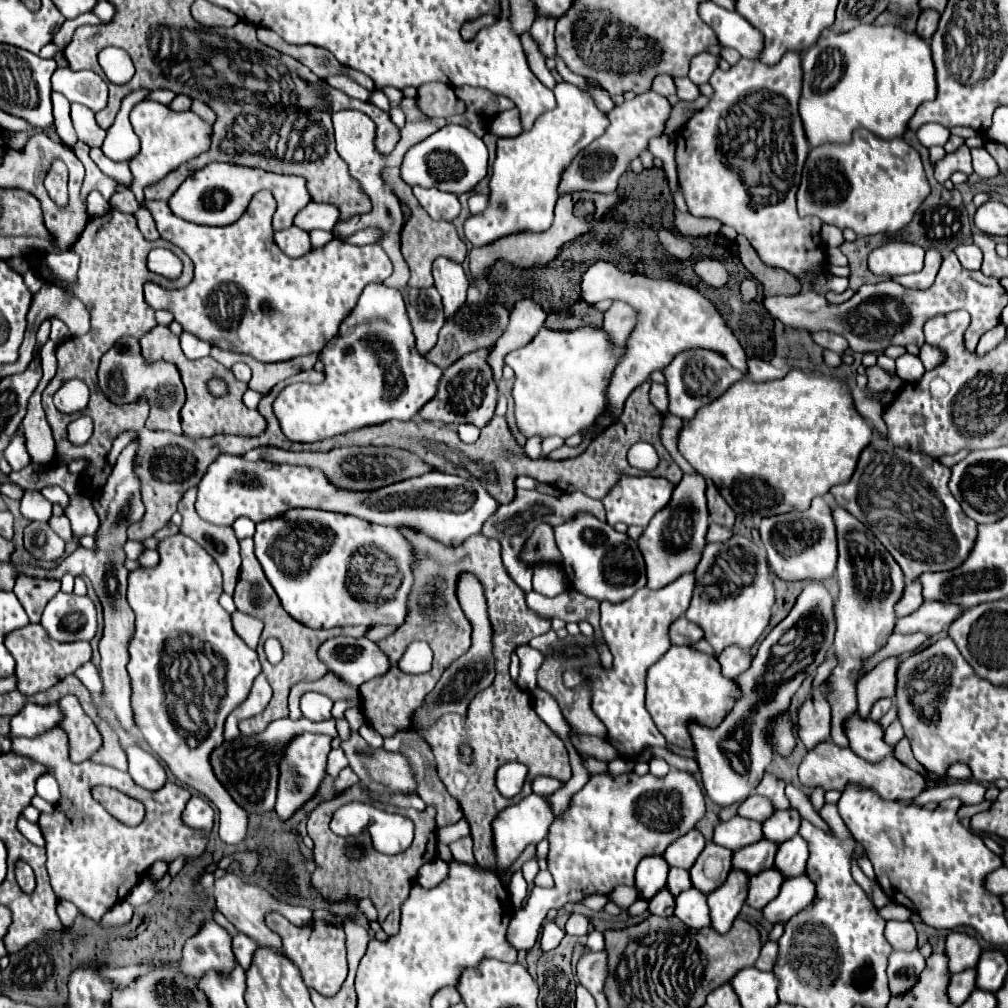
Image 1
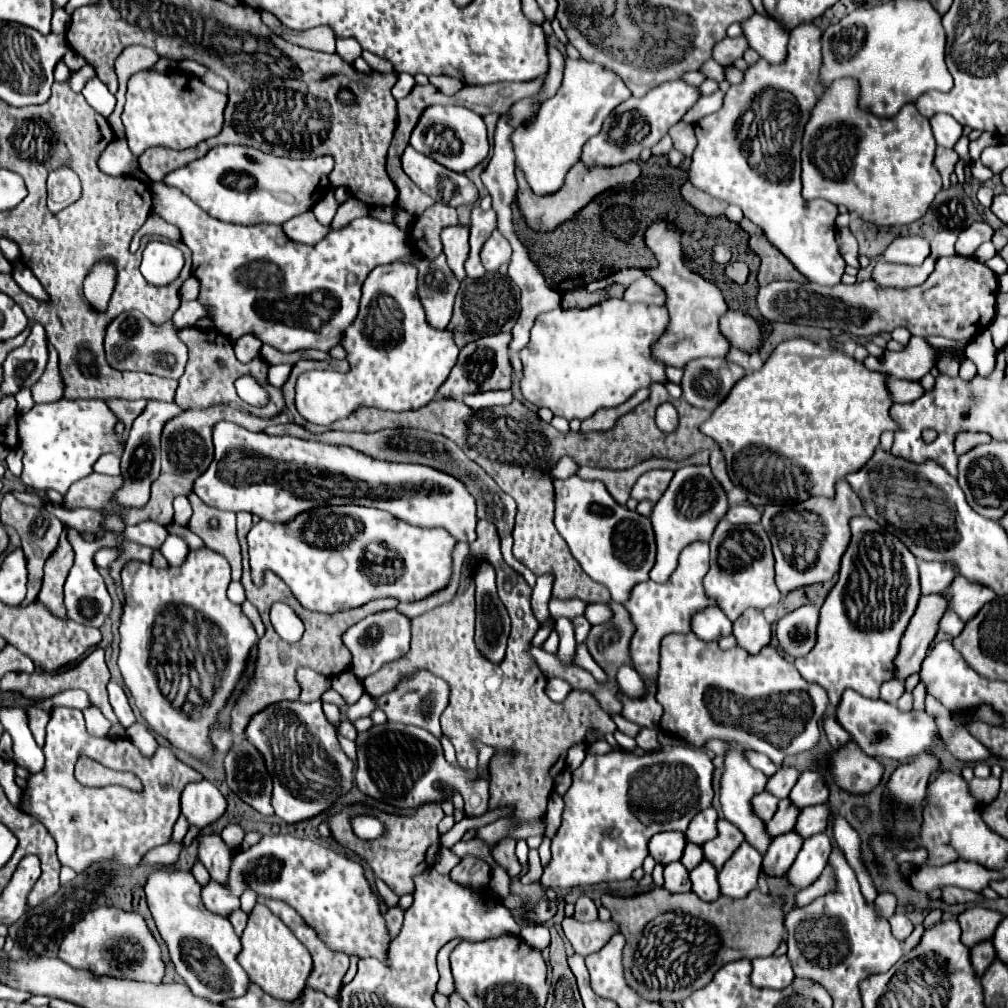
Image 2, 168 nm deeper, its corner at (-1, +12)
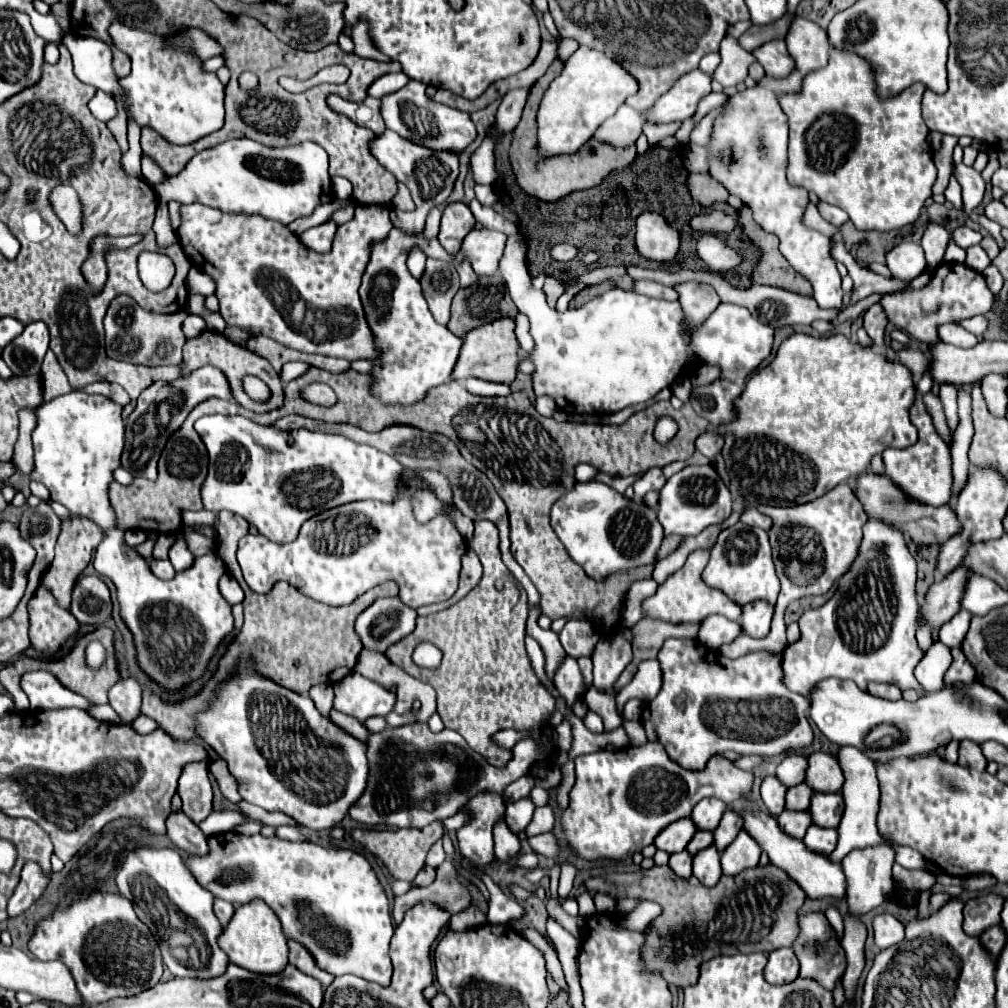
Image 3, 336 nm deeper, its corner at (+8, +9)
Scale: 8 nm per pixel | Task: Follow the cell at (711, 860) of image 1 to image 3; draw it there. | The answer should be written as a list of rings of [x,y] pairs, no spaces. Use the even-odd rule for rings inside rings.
[[[728,809],[714,831],[714,845],[718,849],[726,849],[734,841],[740,829],[742,829],[742,815],[734,809]]]

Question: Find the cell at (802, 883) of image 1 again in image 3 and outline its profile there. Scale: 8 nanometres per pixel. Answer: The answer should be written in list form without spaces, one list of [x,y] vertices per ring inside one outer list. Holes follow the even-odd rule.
[[[810,825],[810,829],[804,835],[804,843],[808,849],[816,851],[816,853],[832,853],[834,845],[838,841],[838,831],[836,829],[826,829],[820,825]]]

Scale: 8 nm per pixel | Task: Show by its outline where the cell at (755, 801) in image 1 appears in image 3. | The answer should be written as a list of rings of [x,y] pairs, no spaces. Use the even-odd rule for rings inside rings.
[[[792,753],[788,755],[780,765],[778,765],[778,779],[786,785],[786,787],[794,787],[798,783],[802,783],[806,779],[806,761],[808,755],[802,753]]]

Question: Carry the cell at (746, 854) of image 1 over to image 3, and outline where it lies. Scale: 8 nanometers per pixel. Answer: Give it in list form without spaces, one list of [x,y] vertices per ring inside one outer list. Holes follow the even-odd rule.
[[[806,783],[796,785],[794,789],[788,789],[786,809],[808,809],[812,795],[814,795],[814,791],[812,791],[810,785],[806,785]]]

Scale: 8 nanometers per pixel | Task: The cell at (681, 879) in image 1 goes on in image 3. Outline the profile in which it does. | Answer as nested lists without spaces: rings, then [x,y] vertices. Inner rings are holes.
[[[696,831],[696,835],[692,837],[692,841],[688,843],[686,849],[690,849],[690,855],[696,855],[698,851],[710,847],[714,841],[714,833],[712,831]]]

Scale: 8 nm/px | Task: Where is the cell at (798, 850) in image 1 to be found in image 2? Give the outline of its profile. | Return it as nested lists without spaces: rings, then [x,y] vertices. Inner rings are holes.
[[[825,804],[809,806],[809,808],[801,810],[801,814],[799,814],[797,824],[795,824],[793,830],[799,830],[799,834],[803,834],[803,840],[807,840],[813,834],[825,832],[825,828],[827,828],[827,816],[829,816],[829,810],[827,810]]]

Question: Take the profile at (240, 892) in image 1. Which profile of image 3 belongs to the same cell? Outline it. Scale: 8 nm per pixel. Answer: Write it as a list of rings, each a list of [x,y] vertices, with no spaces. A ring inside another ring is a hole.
[[[172,811],[170,817],[166,817],[166,831],[174,845],[178,849],[184,849],[188,855],[208,853],[206,835],[194,821],[190,821],[190,817],[186,817],[186,813]]]

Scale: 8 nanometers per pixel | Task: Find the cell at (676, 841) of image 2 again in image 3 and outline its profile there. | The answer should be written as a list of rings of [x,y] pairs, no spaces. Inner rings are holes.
[[[684,817],[682,821],[674,821],[674,825],[662,829],[662,833],[658,833],[654,843],[658,849],[664,849],[668,853],[678,853],[686,849],[688,841],[694,837],[696,831],[698,827],[694,825],[694,821],[690,821],[690,817]]]

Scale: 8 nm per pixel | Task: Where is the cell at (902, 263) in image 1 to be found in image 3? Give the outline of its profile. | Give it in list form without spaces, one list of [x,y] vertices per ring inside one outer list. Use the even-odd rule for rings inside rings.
[[[900,243],[886,255],[886,265],[896,279],[908,281],[926,271],[928,263],[918,243]]]

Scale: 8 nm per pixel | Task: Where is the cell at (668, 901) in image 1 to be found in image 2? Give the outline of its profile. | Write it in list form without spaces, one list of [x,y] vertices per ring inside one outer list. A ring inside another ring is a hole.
[[[671,862],[671,866],[665,866],[663,878],[665,878],[663,888],[665,888],[667,892],[673,892],[673,894],[687,894],[687,890],[691,890],[689,872],[683,868],[681,862]]]

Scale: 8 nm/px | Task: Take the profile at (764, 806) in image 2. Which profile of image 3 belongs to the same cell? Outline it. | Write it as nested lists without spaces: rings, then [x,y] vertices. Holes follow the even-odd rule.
[[[766,777],[760,787],[760,795],[764,805],[772,815],[780,815],[786,809],[786,785],[778,781],[778,777]]]

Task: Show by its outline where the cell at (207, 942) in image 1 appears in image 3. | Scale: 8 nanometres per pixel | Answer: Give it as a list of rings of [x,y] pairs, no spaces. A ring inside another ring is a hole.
[[[232,831],[208,837],[208,847],[210,851],[206,855],[188,857],[188,869],[196,875],[198,881],[202,881],[206,889],[210,889],[214,897],[230,903],[248,903],[254,897],[260,897],[280,919],[286,939],[302,943],[320,969],[334,977],[350,973],[384,987],[390,985],[392,963],[388,957],[388,945],[394,933],[390,901],[364,855],[350,849],[320,847],[316,843],[294,843],[278,837],[262,837],[260,833],[240,835]]]

